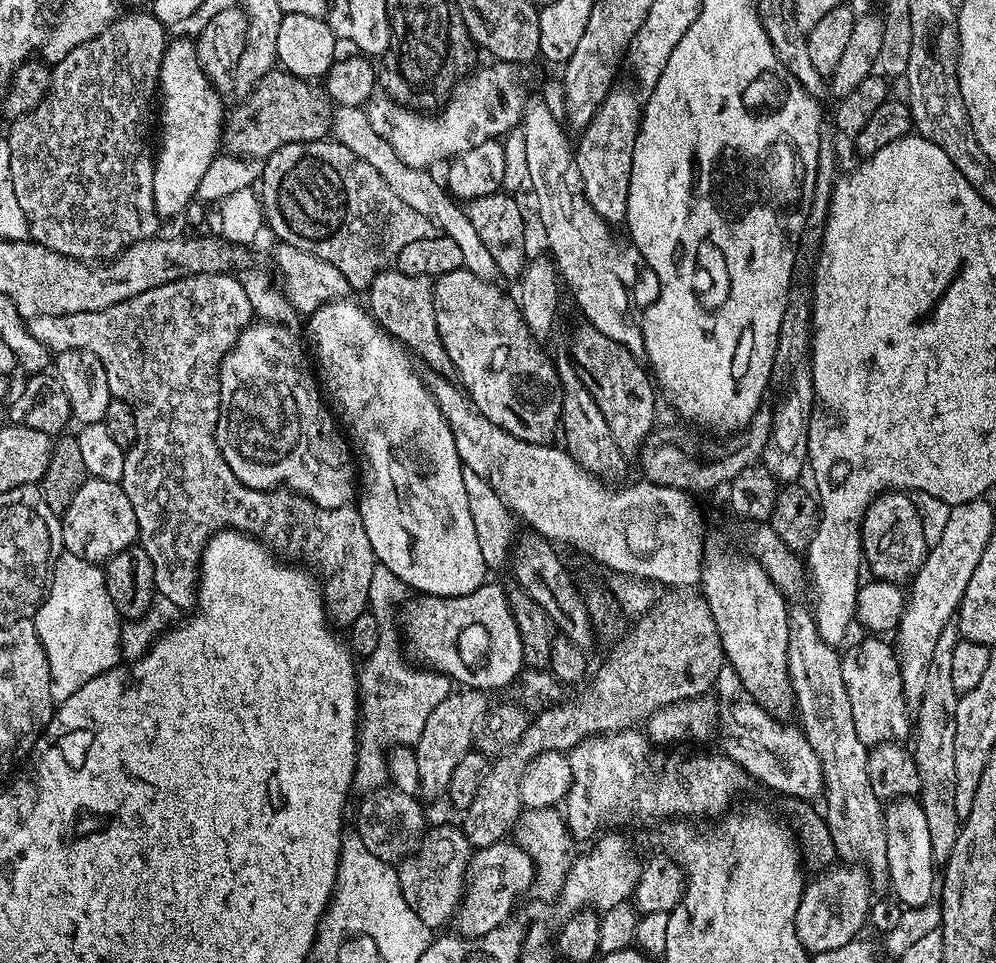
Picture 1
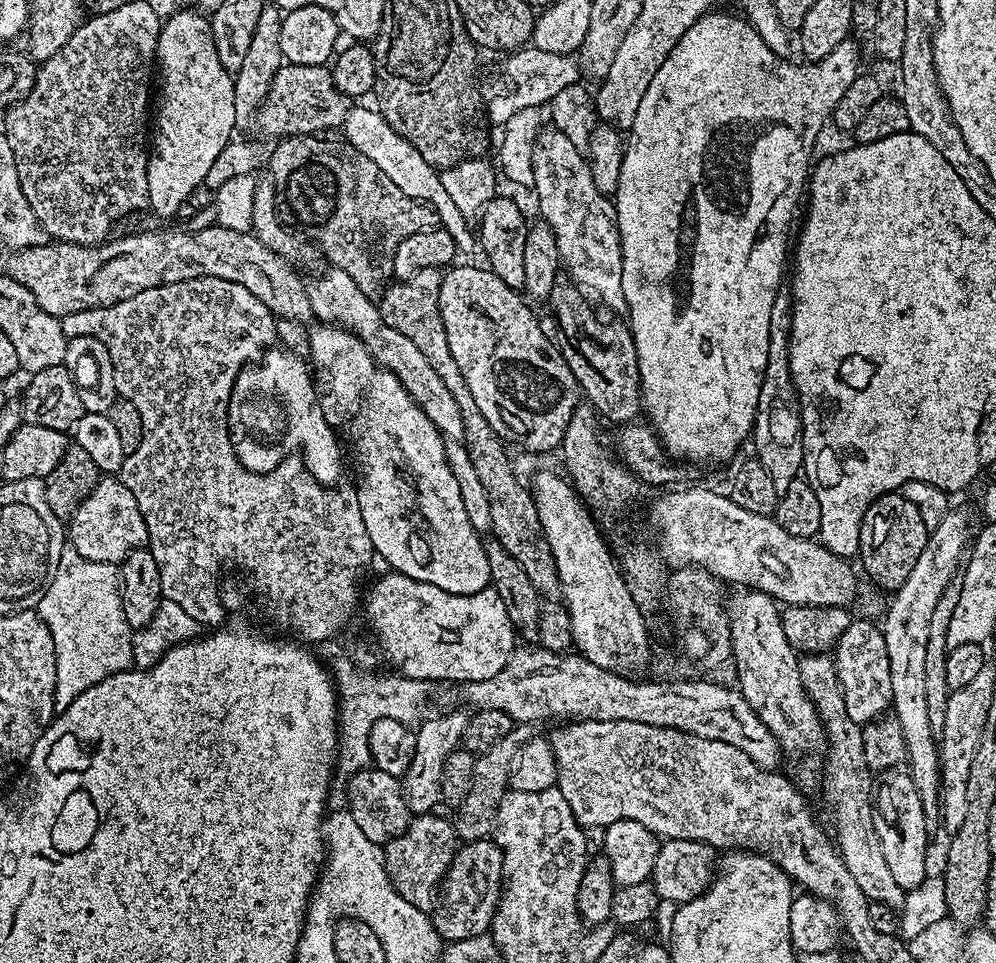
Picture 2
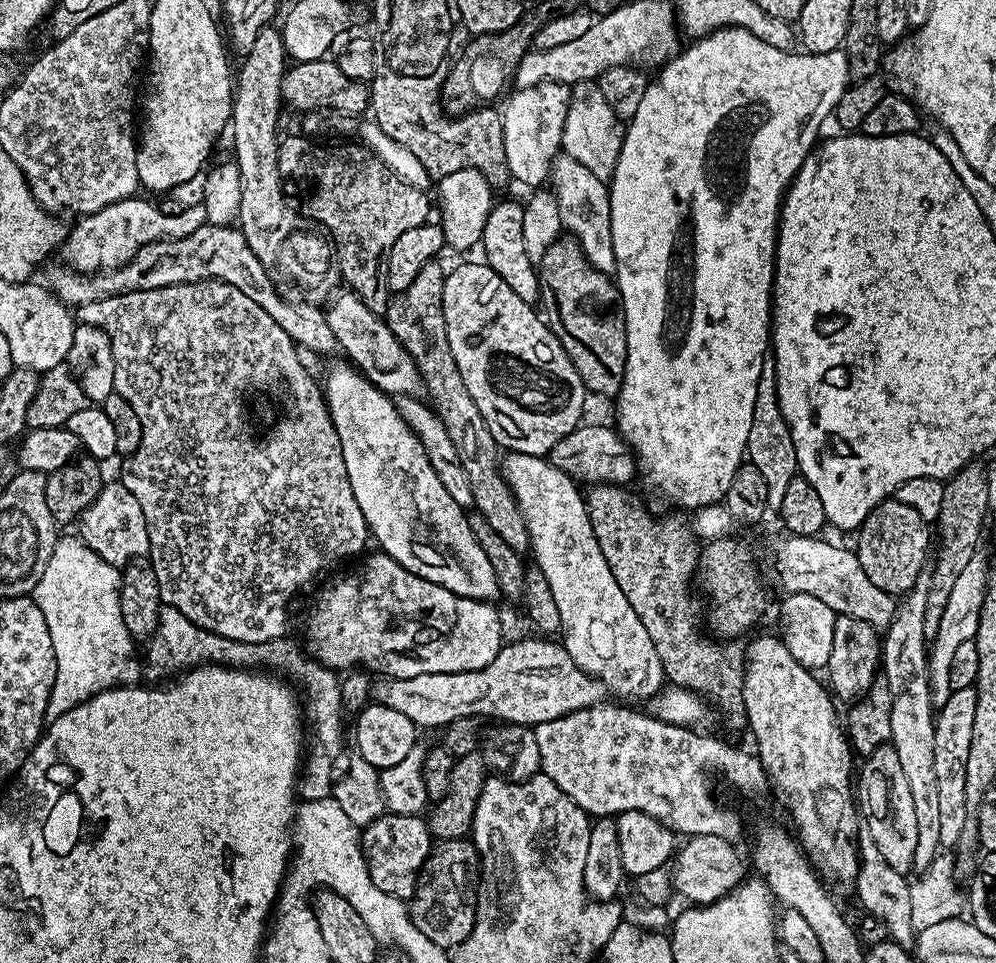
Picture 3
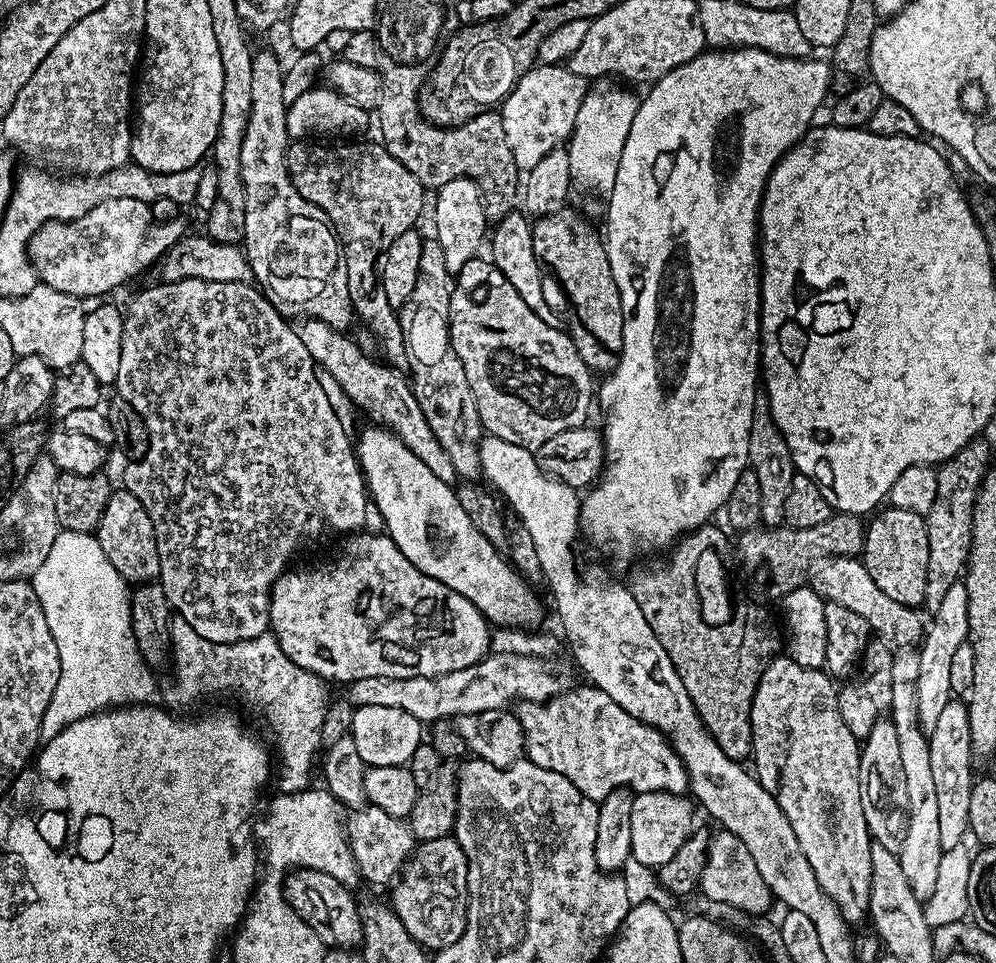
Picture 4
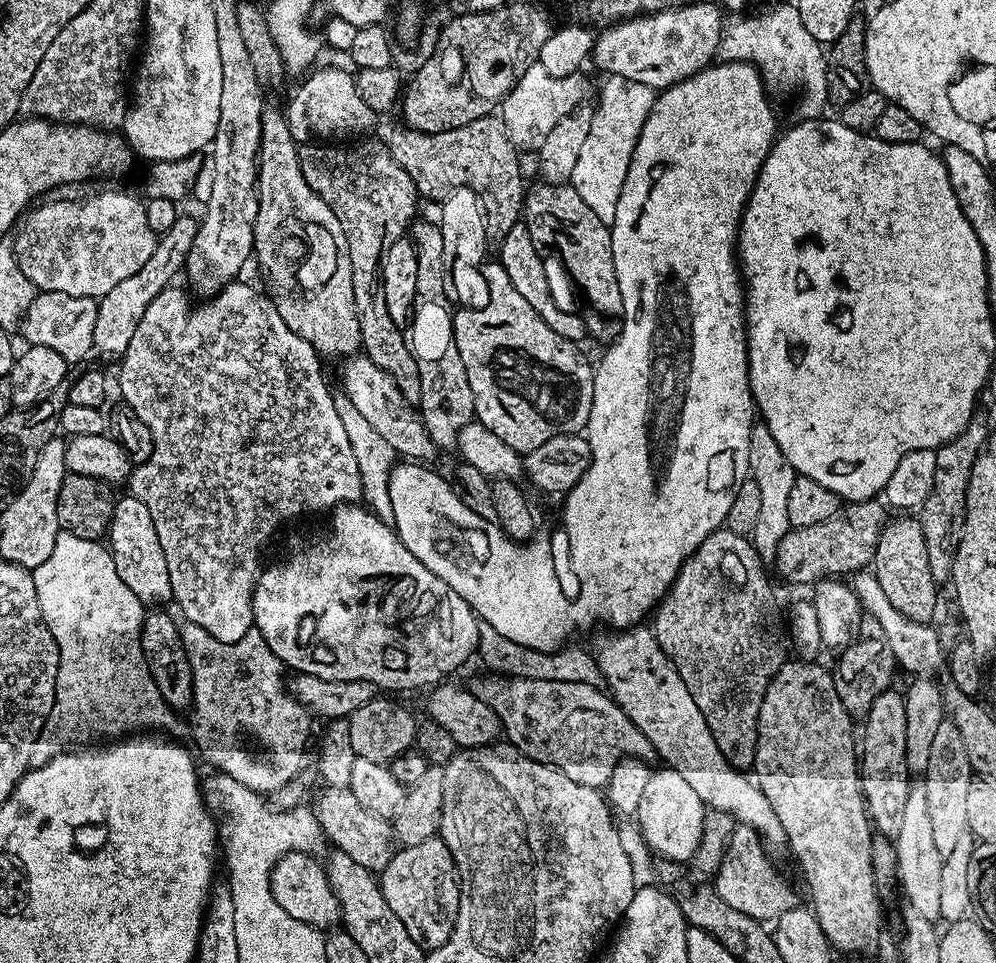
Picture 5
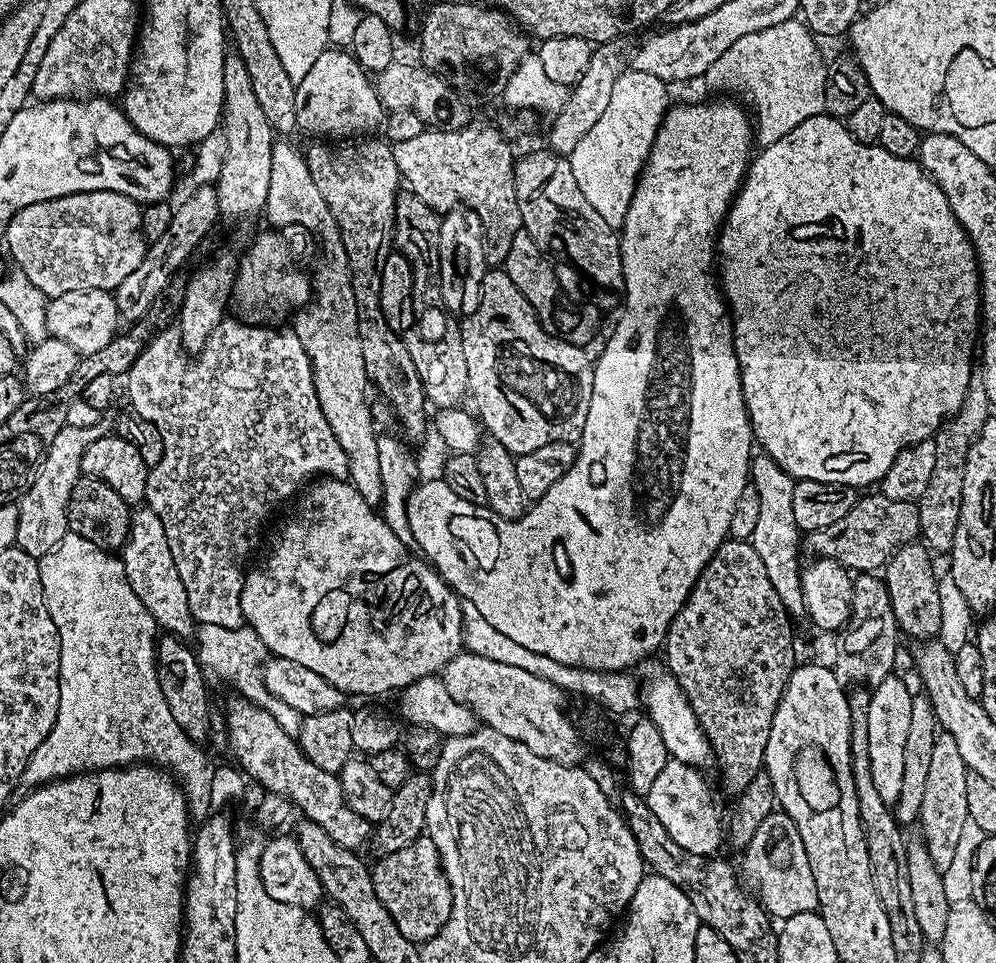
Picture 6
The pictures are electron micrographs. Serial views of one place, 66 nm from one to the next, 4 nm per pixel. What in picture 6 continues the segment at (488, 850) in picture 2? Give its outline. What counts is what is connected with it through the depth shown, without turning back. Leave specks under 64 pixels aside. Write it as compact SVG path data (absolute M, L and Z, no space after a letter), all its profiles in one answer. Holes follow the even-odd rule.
M427 834L420 835L400 850L377 859L375 864L371 869L374 891L403 937L419 946L437 936L452 913L452 887L432 839Z

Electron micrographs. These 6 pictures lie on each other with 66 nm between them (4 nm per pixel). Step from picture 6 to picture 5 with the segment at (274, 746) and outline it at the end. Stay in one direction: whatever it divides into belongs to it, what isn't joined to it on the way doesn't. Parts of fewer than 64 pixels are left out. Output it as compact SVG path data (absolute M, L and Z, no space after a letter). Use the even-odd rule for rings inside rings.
M347 786L340 788L324 788L321 787L314 796L314 811L318 822L322 826L327 843L333 849L342 854L349 855L352 860L371 870L372 873L378 874L384 870L389 864L389 858L392 857L394 851L393 827L389 821L382 819L376 814L371 814L364 806L359 805L352 791Z

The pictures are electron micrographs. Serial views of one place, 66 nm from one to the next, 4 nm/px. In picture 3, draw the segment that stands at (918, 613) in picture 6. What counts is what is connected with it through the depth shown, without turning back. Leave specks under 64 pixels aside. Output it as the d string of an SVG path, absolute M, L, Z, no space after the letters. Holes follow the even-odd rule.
M885 498L877 508L873 508L865 515L864 523L860 525L858 535L855 537L857 540L854 551L862 570L866 570L866 578L870 578L870 582L874 582L878 590L889 592L894 598L903 597L911 592L912 587L922 579L923 572L920 571L923 570L924 563L926 563L926 568L930 560L928 528L930 528L929 521L924 520L922 514L918 514L918 510L906 506L906 502L898 502L895 498Z

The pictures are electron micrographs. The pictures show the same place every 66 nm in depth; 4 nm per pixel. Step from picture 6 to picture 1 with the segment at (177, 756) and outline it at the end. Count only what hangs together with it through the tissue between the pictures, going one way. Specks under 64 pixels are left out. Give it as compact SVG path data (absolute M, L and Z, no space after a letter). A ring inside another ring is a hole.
M61 552L52 571L52 582L48 586L47 593L44 599L40 601L40 607L35 609L34 623L50 666L50 678L52 679L50 694L53 705L64 704L66 698L70 698L70 694L82 690L82 686L86 686L86 682L98 678L106 670L110 670L121 663L120 631L122 617L116 611L114 602L110 598L108 578L105 569L99 563L83 560L69 552Z

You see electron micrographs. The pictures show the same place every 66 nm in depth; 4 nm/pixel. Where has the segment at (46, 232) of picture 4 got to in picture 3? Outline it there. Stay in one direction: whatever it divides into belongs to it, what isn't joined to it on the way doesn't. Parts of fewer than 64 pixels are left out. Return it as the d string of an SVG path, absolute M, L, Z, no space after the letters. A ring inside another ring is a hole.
M135 196L130 199L122 199L116 203L111 203L110 206L103 207L102 210L96 211L93 215L81 217L77 222L76 226L69 232L65 242L63 239L62 248L64 244L64 257L63 261L69 266L76 269L76 271L83 272L85 274L94 274L98 271L108 271L112 268L118 268L123 264L127 264L128 261L132 260L133 257L136 256L138 249L144 248L146 245L154 244L158 241L162 240L177 240L178 238L186 238L189 237L190 234L194 234L195 230L198 230L204 225L208 223L208 219L206 218L206 206L204 203L196 203L196 204L189 204L185 205L182 214L174 214L168 215L161 212L159 205L156 205L154 202L153 204L142 199L142 196Z

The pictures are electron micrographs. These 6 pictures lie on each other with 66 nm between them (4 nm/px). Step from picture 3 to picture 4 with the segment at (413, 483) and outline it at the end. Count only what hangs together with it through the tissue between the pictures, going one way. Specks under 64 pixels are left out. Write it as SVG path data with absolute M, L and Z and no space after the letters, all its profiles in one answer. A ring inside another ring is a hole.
M370 426L359 433L354 447L360 462L360 471L364 474L364 482L370 493L371 503L380 511L384 519L386 534L402 550L406 558L422 574L450 586L458 594L462 594L484 616L485 620L496 626L528 626L536 624L544 616L544 608L536 597L537 589L513 568L512 564L470 522L470 514L462 510L456 497L456 488L442 482L414 451L408 449L399 437L383 426Z

